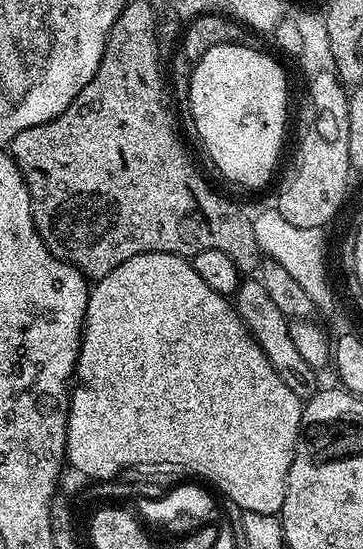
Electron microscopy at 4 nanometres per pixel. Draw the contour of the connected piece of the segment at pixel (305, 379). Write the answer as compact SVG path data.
M259 278L244 279L239 289L235 291L233 303L236 314L241 317L243 325L251 331L251 336L261 346L265 358L269 358L269 364L273 366L273 370L277 370L281 382L285 382L285 386L289 386L289 390L293 390L293 394L297 394L297 398L304 402L319 391L320 373L313 366L309 366L305 358L301 358L301 353L298 352L297 345L291 337L289 319L285 314L281 314L279 307L276 307L276 303L272 301L272 296L268 295L261 280Z

